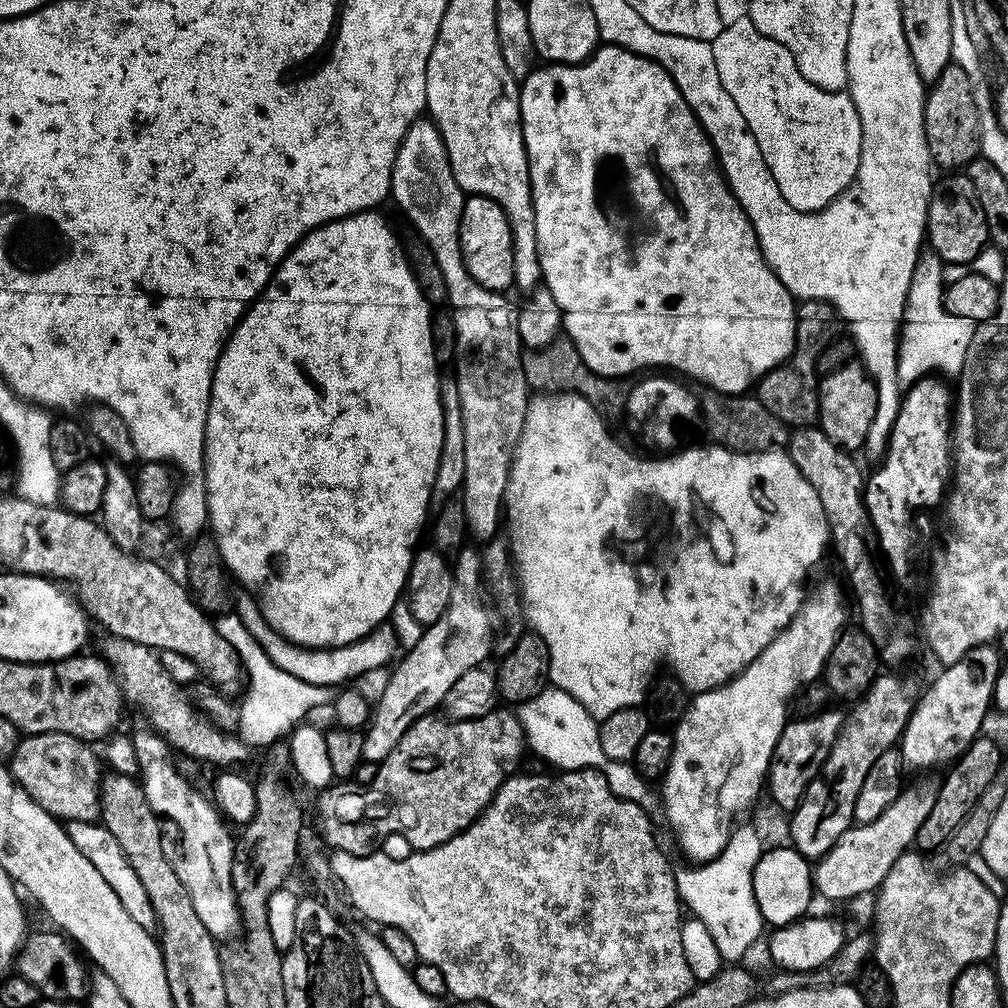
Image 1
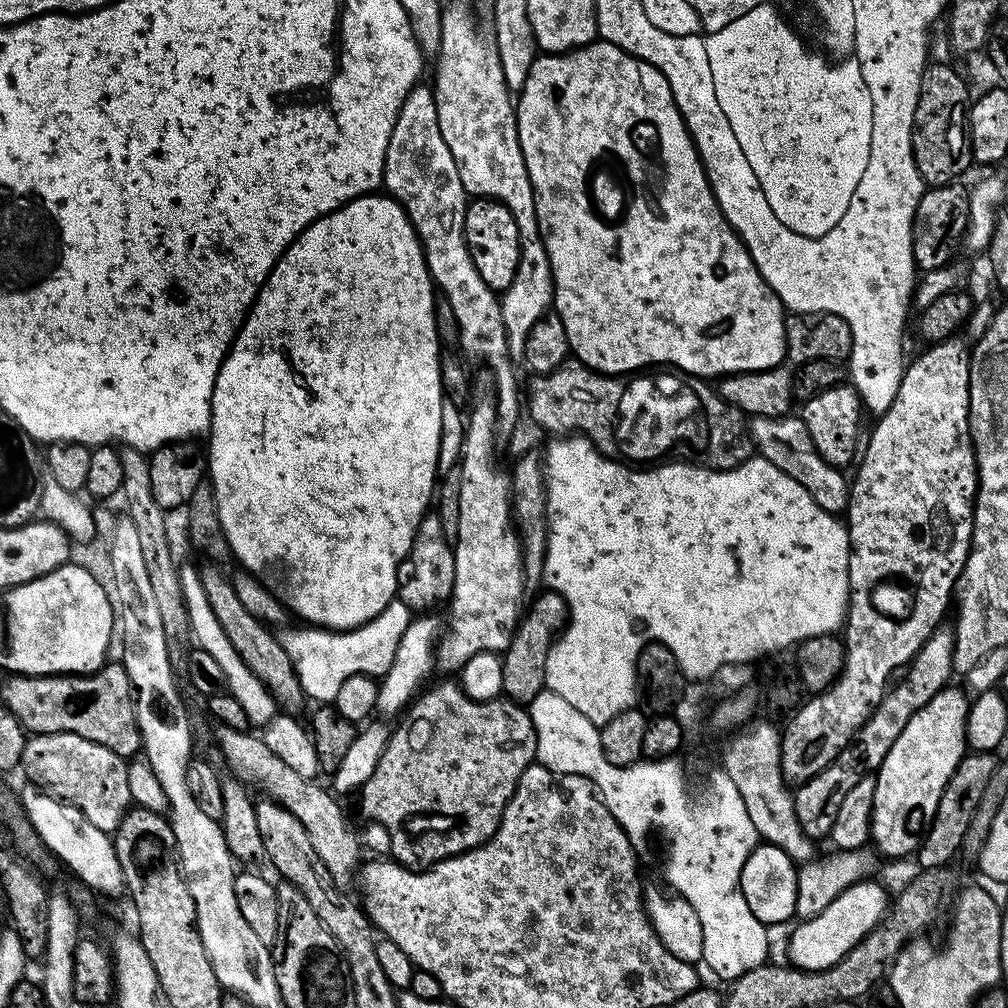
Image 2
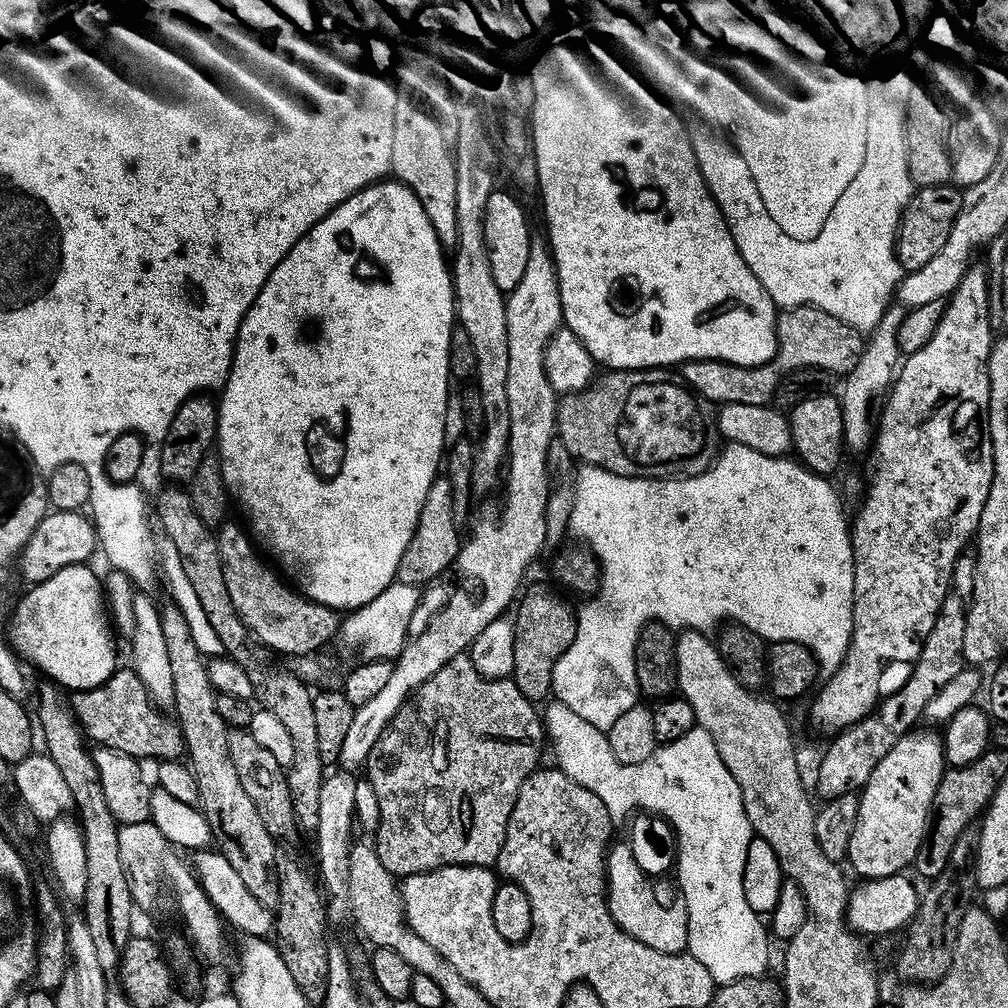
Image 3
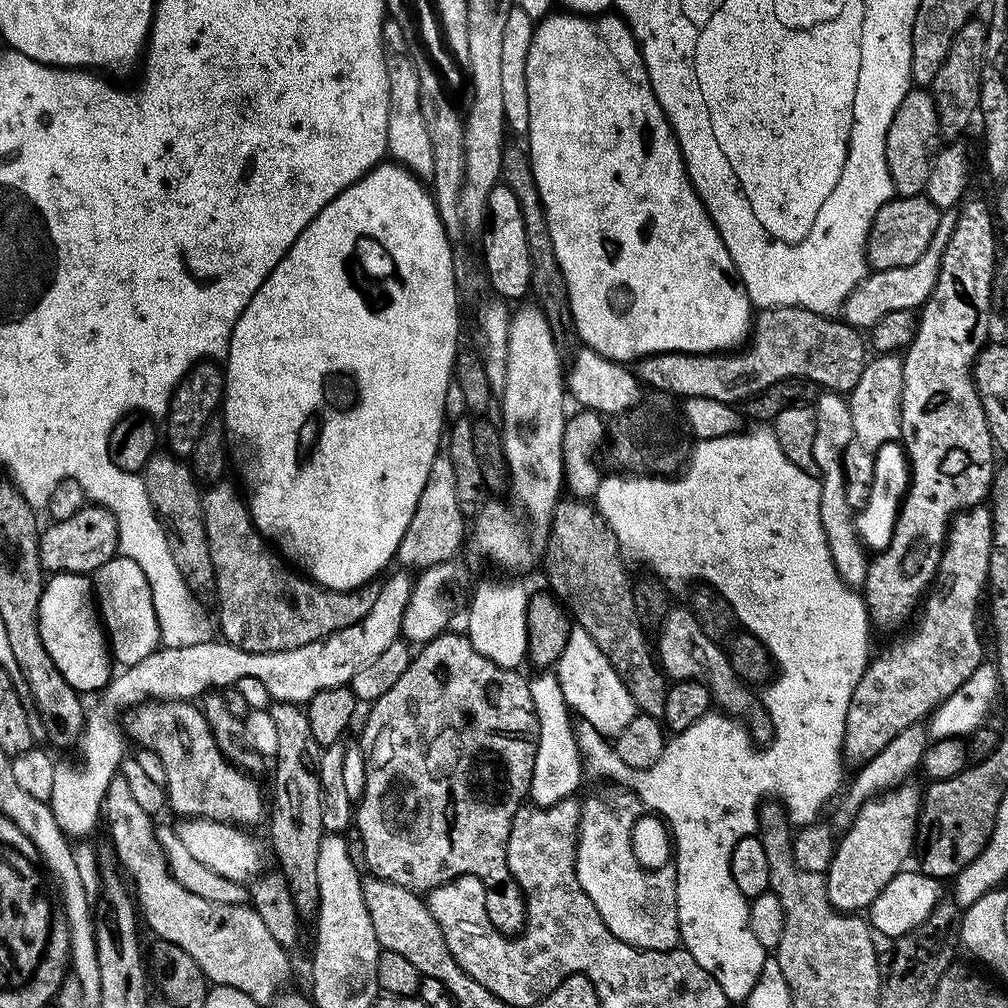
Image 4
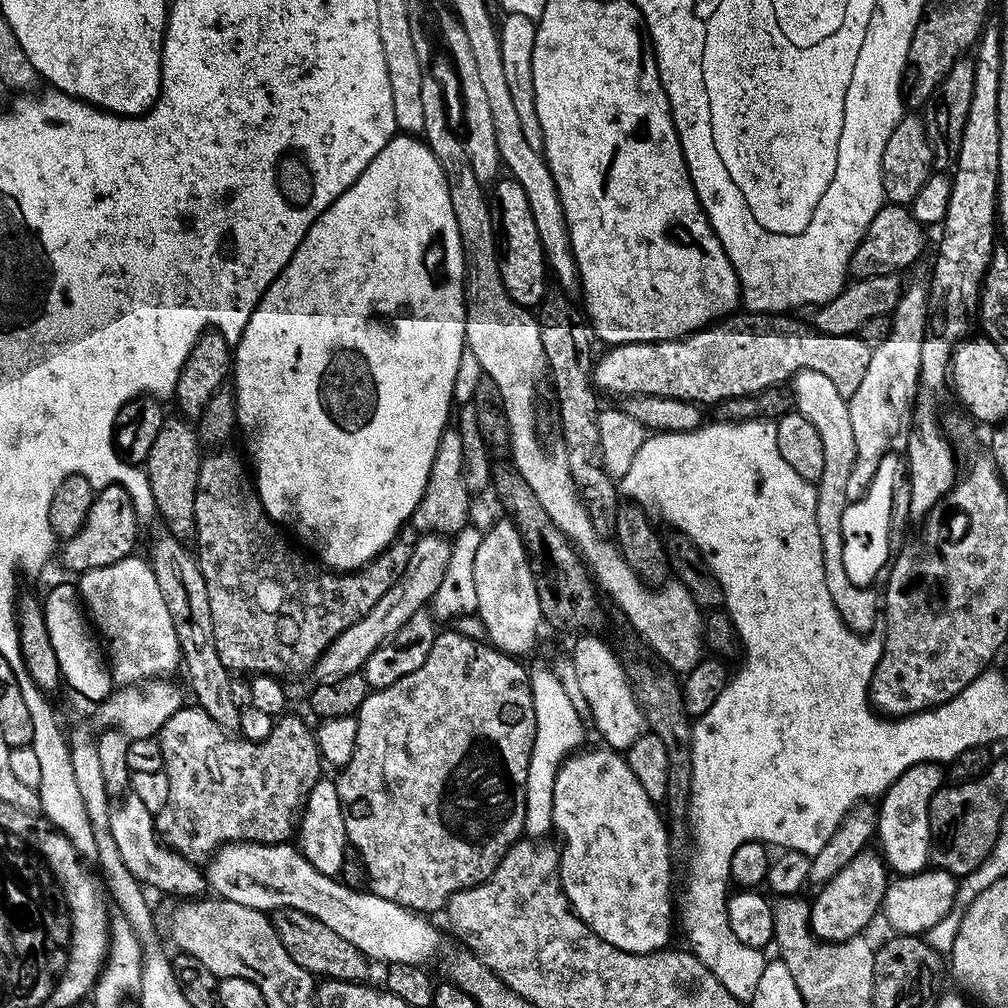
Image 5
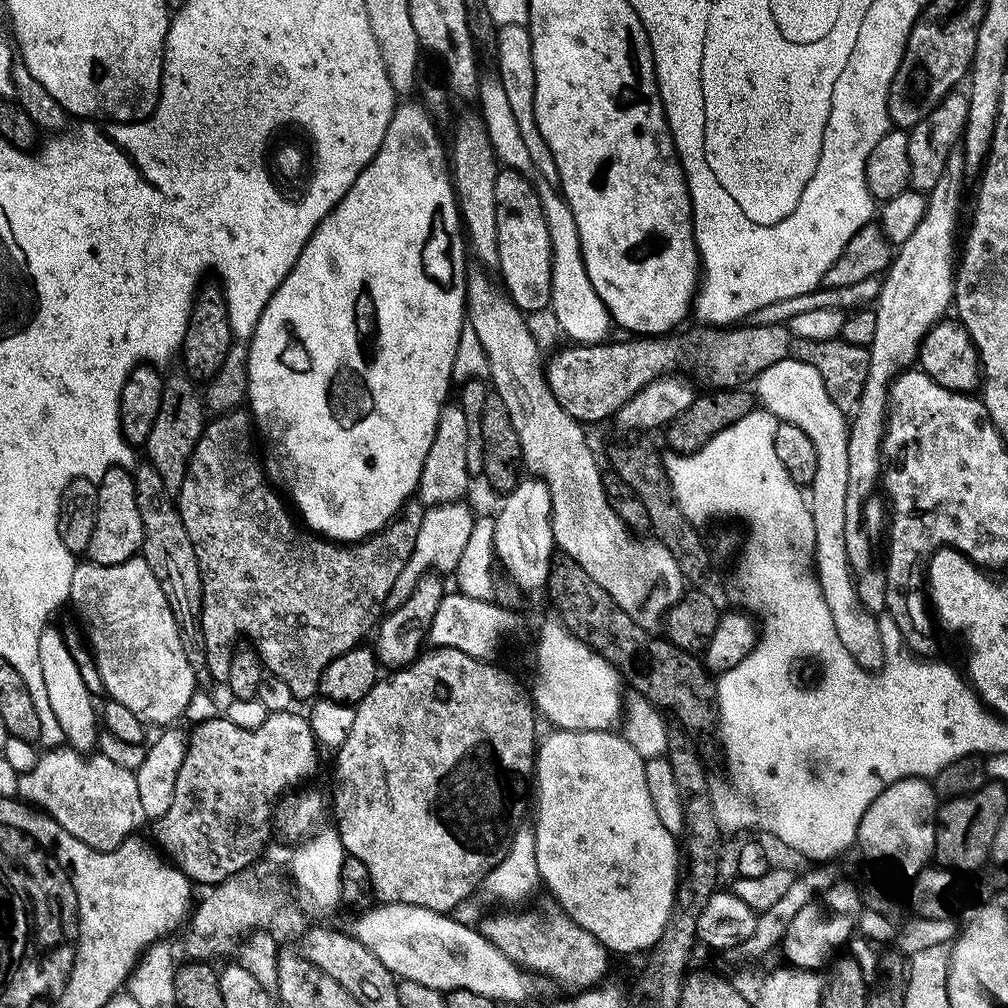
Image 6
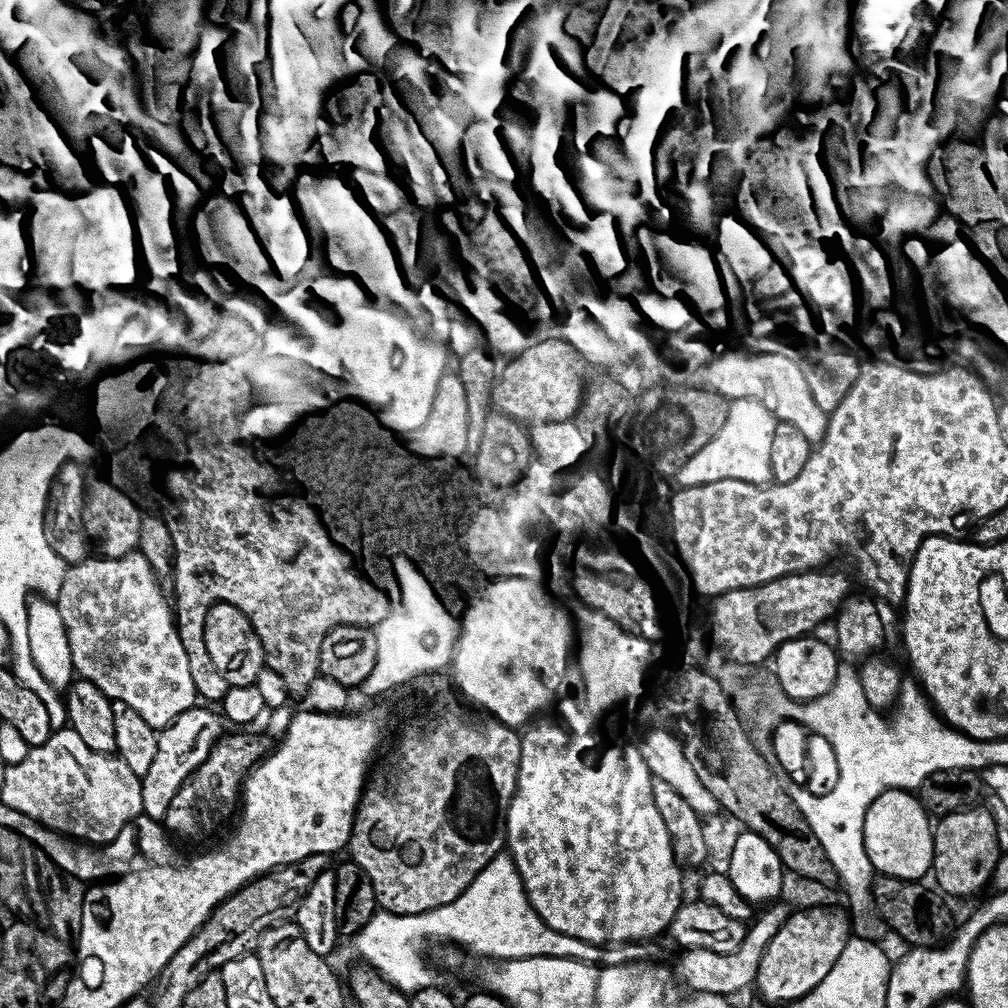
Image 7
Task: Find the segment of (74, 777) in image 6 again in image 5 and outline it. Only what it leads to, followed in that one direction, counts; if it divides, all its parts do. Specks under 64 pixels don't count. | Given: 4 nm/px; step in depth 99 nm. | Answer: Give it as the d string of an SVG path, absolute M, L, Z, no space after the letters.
M133 794L125 795L123 799L125 800L120 805L117 803L111 809L109 828L126 866L141 885L149 889L150 887L157 888L158 891L165 892L168 896L180 896L178 898L196 898L207 893L209 885L205 873L196 864L185 859L182 853L162 843L160 833L156 831L154 816L142 804L141 799Z

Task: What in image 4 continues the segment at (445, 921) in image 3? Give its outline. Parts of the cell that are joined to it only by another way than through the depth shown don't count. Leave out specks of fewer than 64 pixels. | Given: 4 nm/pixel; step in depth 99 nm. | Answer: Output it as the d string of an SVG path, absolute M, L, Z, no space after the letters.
M461 875L427 893L425 903L436 923L439 924L445 945L454 956L457 964L467 974L473 975L489 988L497 997L510 1003L510 952L530 952L526 937L516 939L495 930L487 921L485 914L485 896L488 893L483 882L474 875Z

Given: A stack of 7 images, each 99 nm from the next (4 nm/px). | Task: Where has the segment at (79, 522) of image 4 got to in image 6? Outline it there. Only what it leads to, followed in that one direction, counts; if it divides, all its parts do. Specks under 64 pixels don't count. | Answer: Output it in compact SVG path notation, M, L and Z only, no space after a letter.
M111 468L98 481L98 518L94 538L90 538L87 559L93 564L114 566L133 559L143 546L142 518L135 502L133 473L127 468Z

